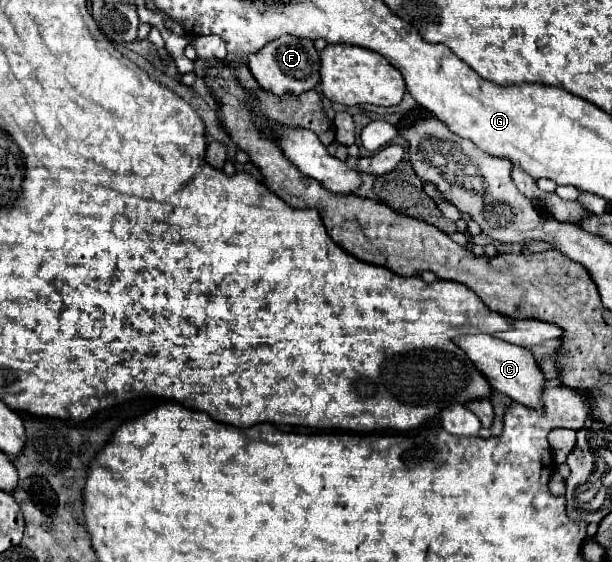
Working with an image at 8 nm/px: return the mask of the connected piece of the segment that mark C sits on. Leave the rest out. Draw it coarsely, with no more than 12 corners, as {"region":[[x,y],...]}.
{"region":[[456,335],[492,389],[542,411],[544,375],[528,349]]}

